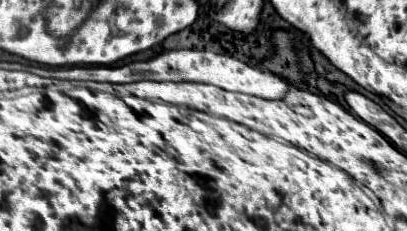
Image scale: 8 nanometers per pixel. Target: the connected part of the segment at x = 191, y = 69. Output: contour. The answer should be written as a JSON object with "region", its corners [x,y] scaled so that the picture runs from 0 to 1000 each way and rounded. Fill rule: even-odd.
{"region":[[[420,212],[396,229],[391,247],[371,264],[332,264],[312,273],[297,290],[150,290],[123,294],[120,333],[143,346],[189,346],[189,351],[263,351],[263,359],[327,359],[327,351],[479,351],[479,359],[518,359],[533,368],[553,394],[582,394],[582,403],[607,403],[646,429],[695,429],[710,368],[671,325],[651,316],[641,299],[627,299],[607,273],[568,238],[538,238],[523,221],[484,221],[484,212]]]}

